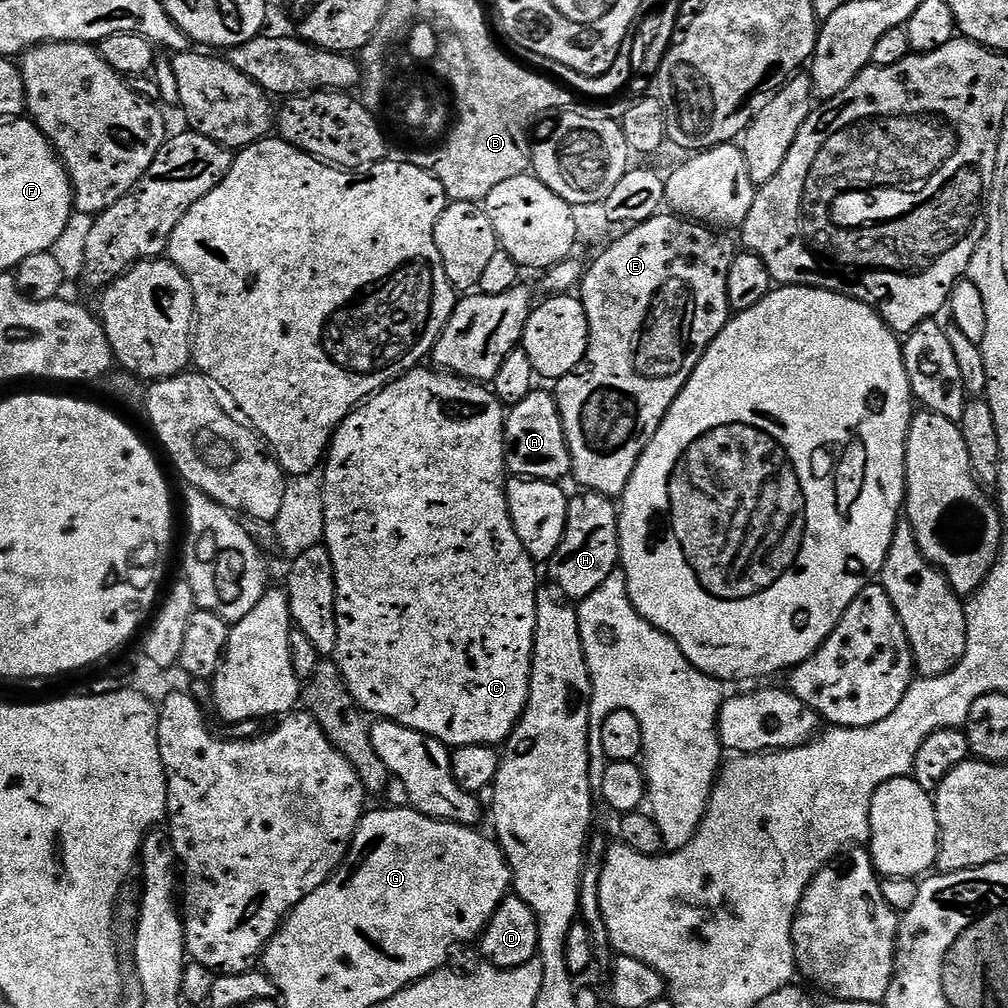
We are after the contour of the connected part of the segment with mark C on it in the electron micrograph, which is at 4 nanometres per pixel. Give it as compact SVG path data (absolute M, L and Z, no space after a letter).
M417 366L411 372L400 376L397 380L387 384L380 391L369 396L359 408L353 408L352 413L339 424L332 443L329 444L326 459L323 461L324 471L324 536L323 545L328 549L332 565L334 566L334 582L336 583L336 621L338 622L338 646L334 657L336 665L340 668L342 678L350 690L350 694L356 699L356 705L365 713L382 720L392 720L395 724L406 726L410 730L418 730L430 738L442 741L449 749L455 750L466 746L489 746L503 745L508 735L516 729L516 723L524 712L528 701L528 687L532 677L532 647L534 646L534 626L536 625L536 584L537 565L526 554L522 546L522 538L514 530L514 522L510 518L508 509L508 489L506 487L506 445L504 442L504 421L506 419L505 405L501 404L499 398L491 387L474 380L464 380L452 373L437 370L435 367Z

